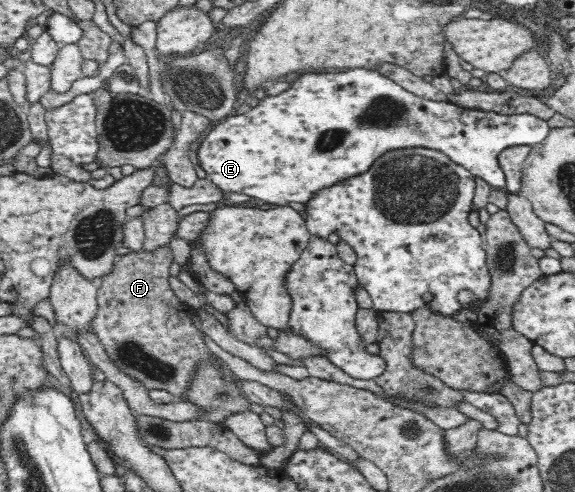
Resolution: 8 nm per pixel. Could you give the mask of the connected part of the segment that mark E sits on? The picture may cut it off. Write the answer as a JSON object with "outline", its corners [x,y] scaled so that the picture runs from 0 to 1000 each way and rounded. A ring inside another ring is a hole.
{"outline":[[[607,138],[593,144],[527,148],[501,181],[482,193],[463,193],[435,226],[405,230],[372,250],[346,291],[339,321],[381,386],[433,396],[485,419],[503,409],[529,415],[541,394],[562,380],[600,368],[603,360],[635,352],[659,315],[680,303],[739,299],[774,311],[809,339],[823,360],[837,360],[857,384],[878,388],[878,356],[866,337],[868,311],[892,297],[930,297],[957,266],[951,246],[923,230],[875,234],[837,222],[812,222],[781,203],[746,203],[711,187],[654,140]]]}

